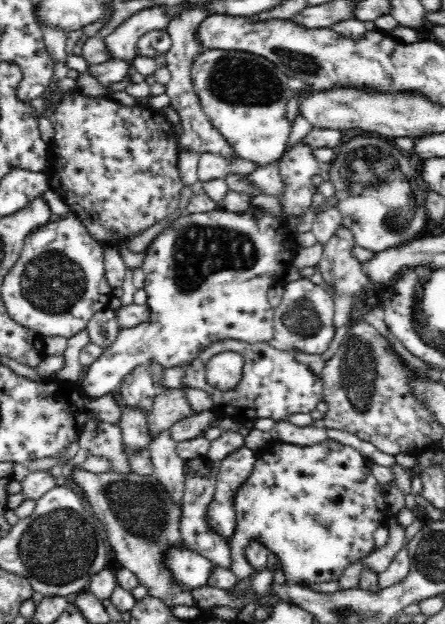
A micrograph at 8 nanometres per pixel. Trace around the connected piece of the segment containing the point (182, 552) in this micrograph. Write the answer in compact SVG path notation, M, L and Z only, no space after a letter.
M172 547L168 551L165 564L180 583L184 583L191 589L209 586L210 575L213 574L215 564L207 557L197 554L188 547Z

